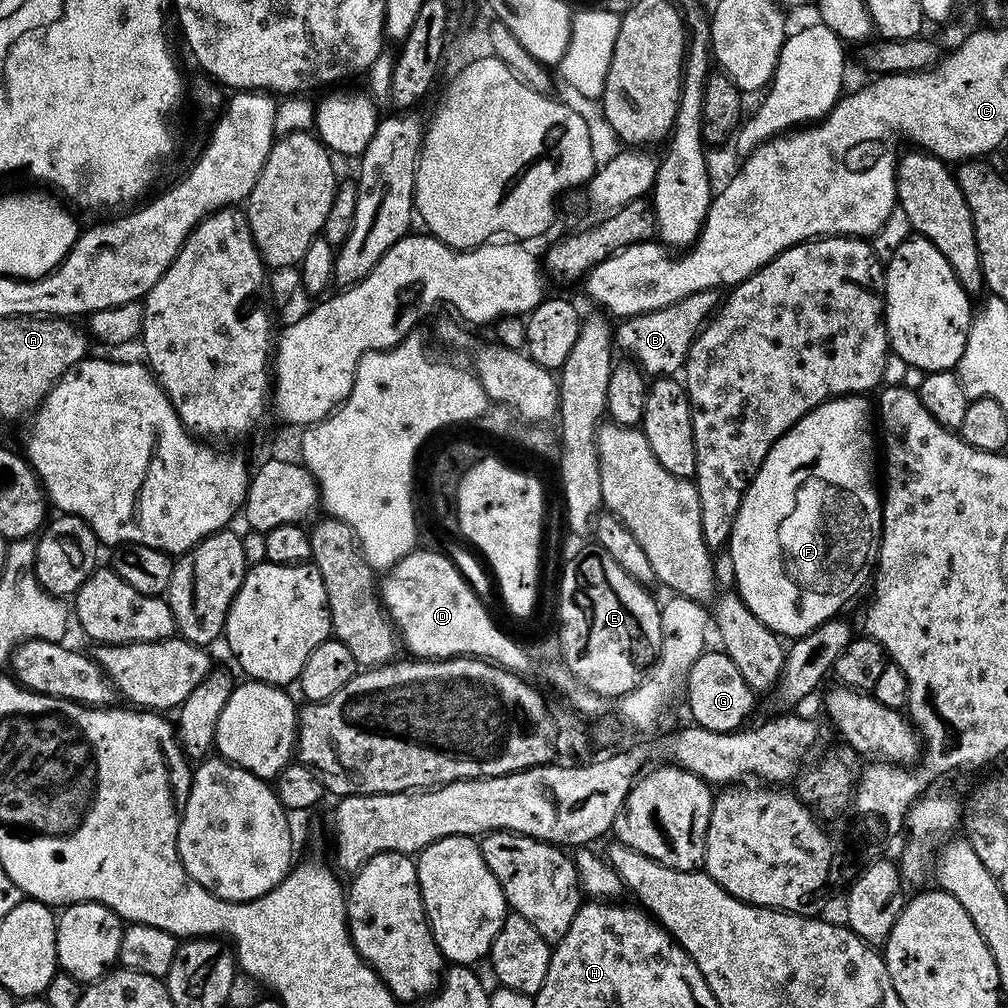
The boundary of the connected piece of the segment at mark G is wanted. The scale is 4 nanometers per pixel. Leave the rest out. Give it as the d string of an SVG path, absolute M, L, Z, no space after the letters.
M705 650L688 672L686 701L688 712L692 715L691 723L697 728L705 728L711 732L735 732L745 727L748 715L758 700L757 693L746 686L746 678L738 671L738 666L730 662L723 650Z

